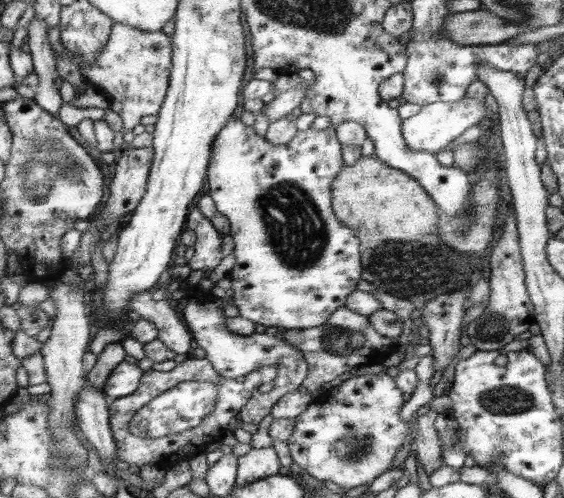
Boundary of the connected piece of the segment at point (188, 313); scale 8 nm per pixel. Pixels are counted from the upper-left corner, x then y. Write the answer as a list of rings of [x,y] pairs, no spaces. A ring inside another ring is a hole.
[[[198,285],[189,287],[186,291],[187,295],[183,301],[177,303],[178,312],[183,316],[187,327],[191,329],[197,347],[205,351],[205,357],[212,362],[213,368],[220,377],[238,379],[264,367],[270,370],[276,369],[278,372],[274,387],[266,394],[258,390],[252,391],[252,397],[240,410],[239,420],[242,423],[254,423],[258,426],[262,419],[271,414],[281,398],[292,394],[302,385],[310,369],[307,360],[304,359],[302,352],[275,336],[256,332],[253,335],[244,336],[230,331],[227,328],[227,317],[222,311],[223,307],[216,305],[211,292],[200,291]]]

